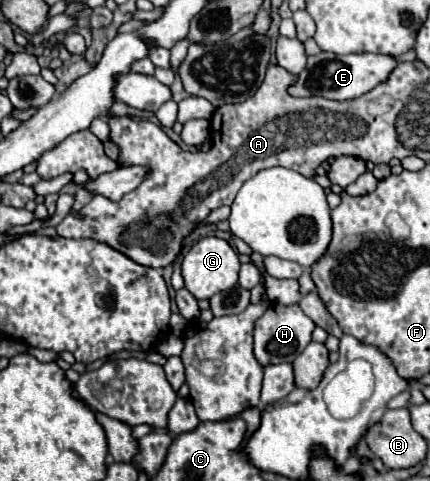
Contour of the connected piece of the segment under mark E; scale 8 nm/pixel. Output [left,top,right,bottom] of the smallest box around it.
[288,52,398,100]

